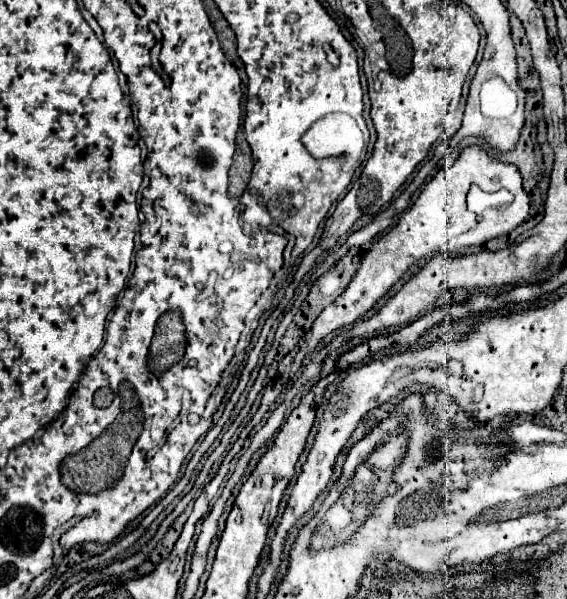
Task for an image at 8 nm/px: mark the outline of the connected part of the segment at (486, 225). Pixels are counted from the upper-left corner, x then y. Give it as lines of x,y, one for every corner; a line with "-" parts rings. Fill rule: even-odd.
481,144
465,146
453,164
449,164
447,168
441,168
431,178
431,182
427,182
427,186
421,190
421,194
417,196
413,206
399,216
399,222
395,224
395,228
371,246
371,250
363,258
361,266
353,274
353,280
345,288
345,292
317,316
313,328
301,338
299,356
297,356
297,352
291,350
281,360
279,370
277,370
277,374
281,378
279,382
282,384
287,382
299,370
303,356
311,354
315,350
315,346
329,332
355,324
385,292
389,292
393,282
397,282
409,270
409,266
417,264
421,258
427,258
427,254
461,252
469,246
479,246
491,238
503,236
503,234
511,232
513,228
517,228
519,224
523,224
527,220
527,216
529,216
529,196
521,188
519,168
515,164
495,160
-
471,184
483,184
483,190
489,193
504,188
515,196
515,200
507,206
499,206
497,210
495,208
485,210
481,214
481,218
477,218
475,214
471,214
467,210
467,204
465,204

